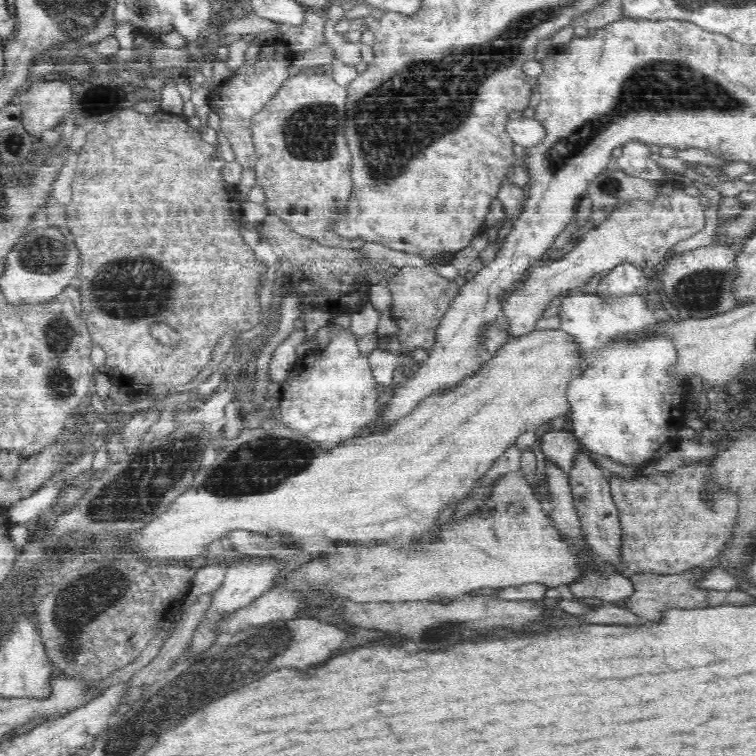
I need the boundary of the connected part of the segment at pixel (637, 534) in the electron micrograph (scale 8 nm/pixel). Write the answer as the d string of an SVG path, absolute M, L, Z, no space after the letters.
M707 461L690 462L672 473L638 474L632 479L611 476L611 495L619 510L623 532L623 574L660 573L675 575L692 566L708 564L724 548L737 515L737 498L722 492L716 504L700 496Z

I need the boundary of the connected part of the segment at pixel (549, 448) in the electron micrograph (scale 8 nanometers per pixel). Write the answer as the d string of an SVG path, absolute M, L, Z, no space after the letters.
M564 429L550 430L540 437L540 448L547 460L558 465L563 471L569 471L575 464L583 450L582 445L575 437L575 434Z

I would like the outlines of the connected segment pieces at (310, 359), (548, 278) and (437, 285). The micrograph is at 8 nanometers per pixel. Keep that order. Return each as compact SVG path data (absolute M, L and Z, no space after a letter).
M338 328L330 329L332 334L330 334L330 343L321 348L320 351L317 353L312 352L309 355L300 355L295 367L289 372L287 379L282 384L282 398L278 405L278 413L277 413L277 420L286 427L291 428L292 430L298 431L300 436L308 437L308 439L316 442L317 446L324 449L329 450L342 444L343 442L348 442L353 437L356 437L356 434L362 434L360 432L360 428L364 428L364 426L368 426L368 424L372 424L374 420L378 422L378 418L380 418L380 414L386 410L386 404L378 404L378 390L376 390L376 386L378 383L376 379L372 377L372 371L370 371L370 364L368 364L368 358L366 356L362 356L360 352L358 352L358 338L353 336L349 329Z
M675 183L658 184L658 198L656 200L620 202L607 219L583 235L577 245L570 246L565 251L564 258L552 260L544 266L534 267L534 270L531 270L532 274L526 278L526 282L522 286L518 286L518 290L514 288L512 292L502 294L501 311L504 312L507 331L512 337L532 332L536 322L553 311L553 301L557 296L561 295L562 292L583 286L602 270L610 270L620 263L630 263L640 269L662 265L677 242L686 240L690 236L696 236L697 232L703 228L704 205L699 201L699 197L684 193L684 188Z
M436 264L419 267L401 267L396 276L393 276L388 284L392 293L392 313L391 318L398 325L399 331L396 335L404 351L416 351L426 349L427 351L435 347L436 331L440 322L451 308L459 293L458 286L453 280L442 277L436 271Z

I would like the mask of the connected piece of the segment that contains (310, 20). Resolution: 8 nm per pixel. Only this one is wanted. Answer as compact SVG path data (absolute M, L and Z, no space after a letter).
M304 7L304 24L284 28L281 40L285 41L293 56L320 48L325 40L326 23L325 11Z

